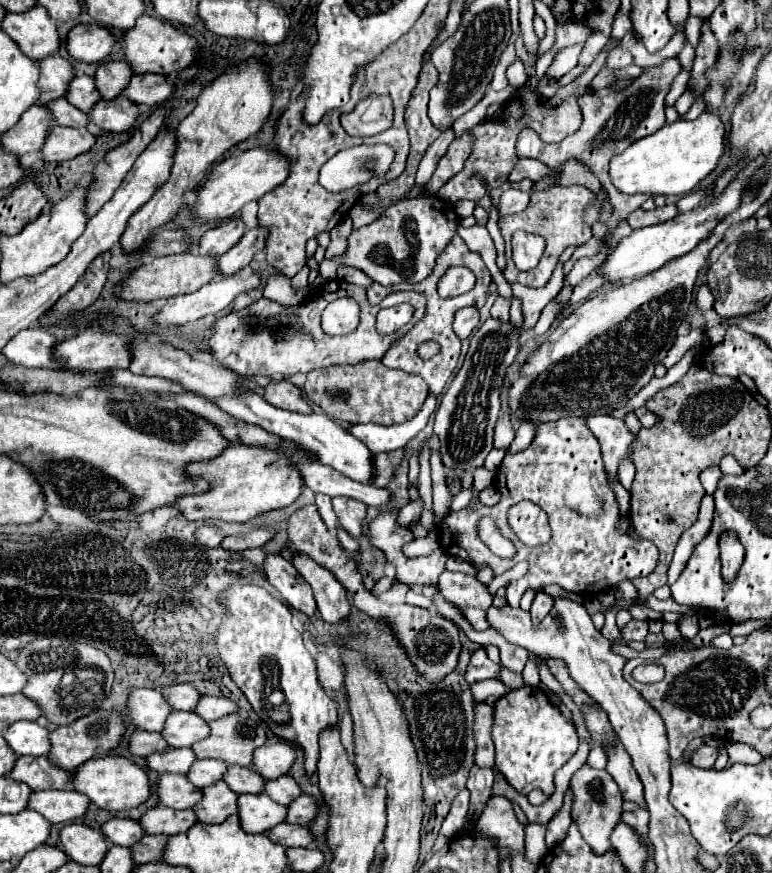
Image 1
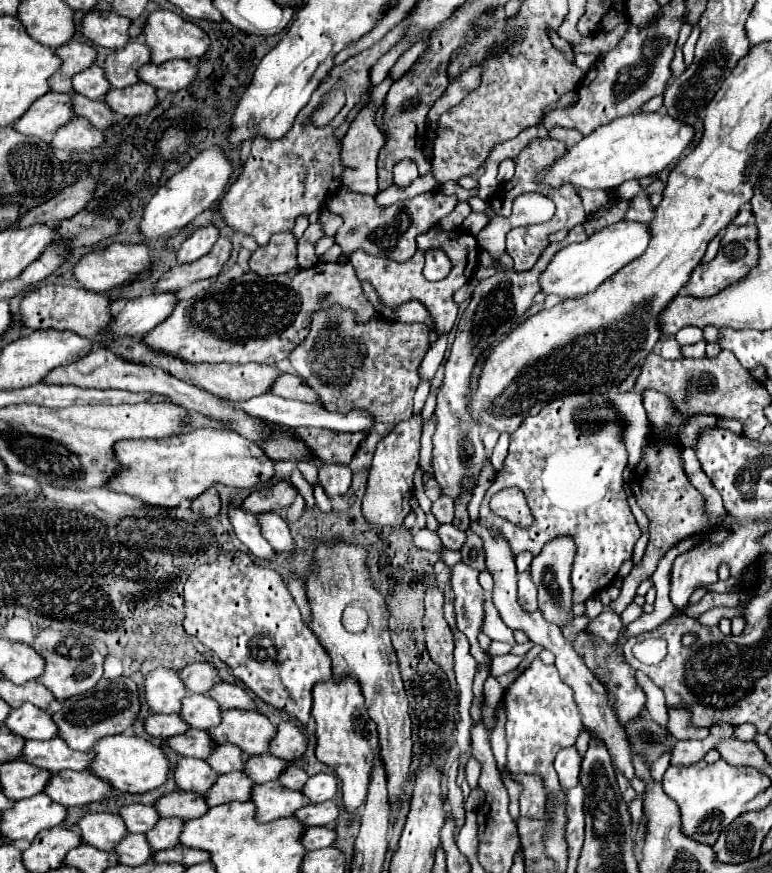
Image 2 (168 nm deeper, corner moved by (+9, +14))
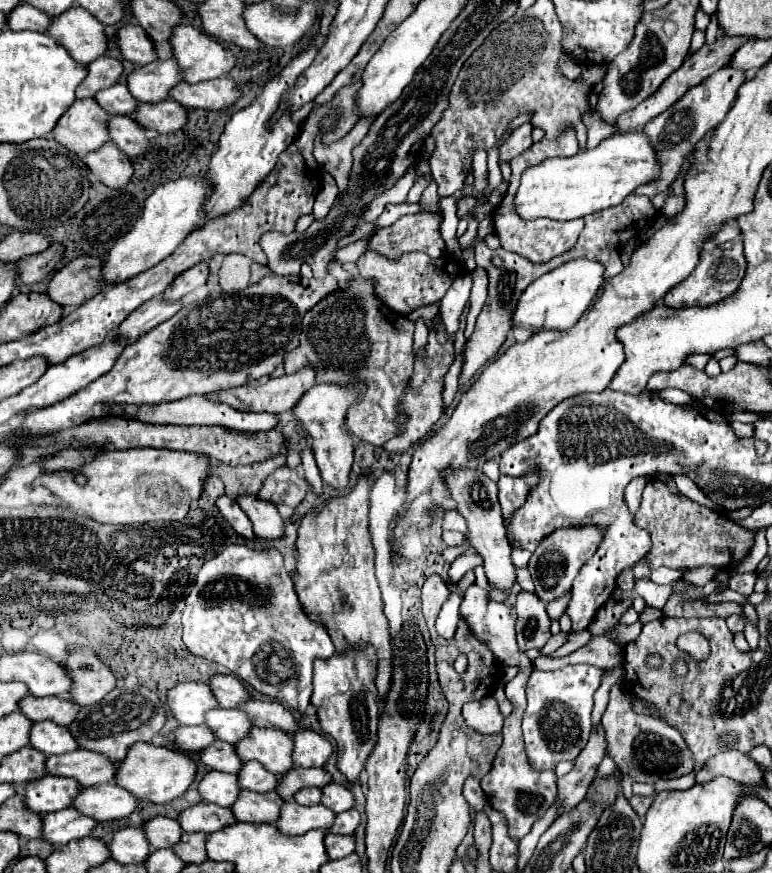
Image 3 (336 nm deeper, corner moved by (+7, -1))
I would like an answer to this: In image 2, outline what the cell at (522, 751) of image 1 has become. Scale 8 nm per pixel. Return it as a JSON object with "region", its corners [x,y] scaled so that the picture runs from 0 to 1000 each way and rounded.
{"region":[[[698,753],[670,775],[665,785],[654,792],[654,817],[657,817],[657,881],[665,885],[690,885],[701,888],[706,895],[709,911],[722,906],[724,892],[716,881],[719,865],[745,853],[753,837],[758,837],[750,812],[742,801],[742,789],[734,787],[719,762],[701,759]]]}

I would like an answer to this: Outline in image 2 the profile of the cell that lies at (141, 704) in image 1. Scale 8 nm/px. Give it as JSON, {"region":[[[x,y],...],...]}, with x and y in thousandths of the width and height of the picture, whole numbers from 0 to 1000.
{"region":[[[201,766],[188,775],[188,803],[196,817],[232,817],[240,796],[242,787],[224,766]]]}

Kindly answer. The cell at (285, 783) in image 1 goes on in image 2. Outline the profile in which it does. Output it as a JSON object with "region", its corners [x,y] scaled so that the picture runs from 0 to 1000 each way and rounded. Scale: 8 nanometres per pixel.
{"region":[[[374,876],[374,881],[361,890],[361,895],[364,895],[367,901],[385,904],[385,906],[392,904],[392,899],[398,897],[398,892],[400,892],[400,888],[390,879],[385,879],[385,876]]]}

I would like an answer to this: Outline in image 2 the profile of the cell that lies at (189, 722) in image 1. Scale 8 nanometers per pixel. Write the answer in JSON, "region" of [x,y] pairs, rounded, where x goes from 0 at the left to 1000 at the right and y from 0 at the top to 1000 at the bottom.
{"region":[[[242,796],[237,801],[237,812],[232,817],[250,835],[273,835],[284,830],[286,810],[271,796]]]}

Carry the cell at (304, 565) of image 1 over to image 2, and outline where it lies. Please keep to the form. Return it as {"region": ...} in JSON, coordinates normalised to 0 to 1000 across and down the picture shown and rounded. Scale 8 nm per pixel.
{"region":[[[348,585],[348,588],[338,588],[333,592],[341,615],[348,620],[348,624],[359,631],[380,631],[382,622],[380,615],[374,611],[372,597],[359,588],[359,585]]]}

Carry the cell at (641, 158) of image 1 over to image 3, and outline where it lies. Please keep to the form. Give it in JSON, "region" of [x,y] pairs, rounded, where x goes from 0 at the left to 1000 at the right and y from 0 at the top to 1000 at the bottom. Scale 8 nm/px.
{"region":[[[828,147],[828,149],[810,151],[810,153],[802,153],[794,158],[784,158],[773,170],[750,174],[740,181],[711,181],[711,183],[701,186],[698,190],[683,192],[675,202],[675,211],[672,211],[672,218],[667,225],[667,236],[677,252],[693,252],[701,247],[714,250],[714,252],[727,252],[727,254],[745,252],[745,250],[755,250],[760,245],[784,241],[789,236],[804,234],[815,222],[820,222],[820,218],[825,213],[851,206],[854,199],[856,199],[856,188],[851,183],[848,170],[841,165],[838,153]]]}

